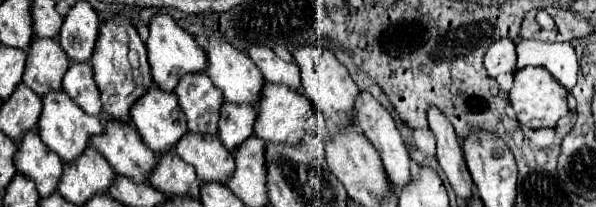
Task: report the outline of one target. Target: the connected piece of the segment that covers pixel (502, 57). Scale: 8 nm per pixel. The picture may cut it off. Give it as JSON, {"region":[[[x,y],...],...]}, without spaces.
{"region":[[[506,38],[494,42],[484,56],[484,68],[490,78],[496,78],[498,74],[504,74],[504,72],[514,72],[516,70],[514,42],[506,40]]]}

